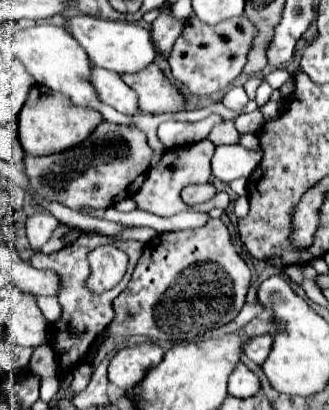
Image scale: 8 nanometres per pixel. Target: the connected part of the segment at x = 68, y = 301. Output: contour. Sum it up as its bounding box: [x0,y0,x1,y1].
[32,236,142,372]

